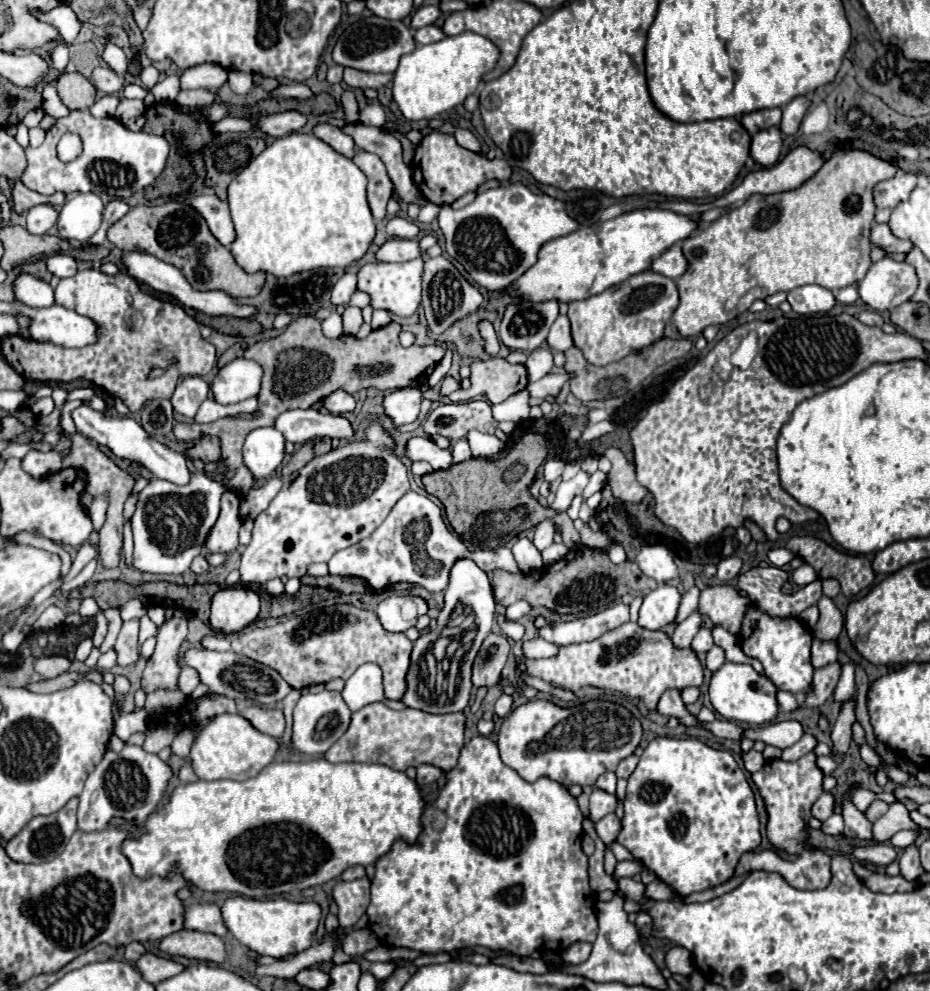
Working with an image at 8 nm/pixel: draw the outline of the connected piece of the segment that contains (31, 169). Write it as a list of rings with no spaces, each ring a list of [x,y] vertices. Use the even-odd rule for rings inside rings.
[[[72,111],[68,117],[58,119],[54,127],[46,133],[46,141],[40,147],[28,147],[28,167],[22,175],[22,183],[42,195],[52,195],[56,191],[72,193],[72,191],[92,191],[96,195],[110,195],[118,199],[126,199],[136,191],[148,187],[164,169],[168,159],[170,145],[164,137],[130,131],[120,121],[106,117],[96,119],[88,111]],[[64,133],[74,133],[82,137],[84,149],[74,161],[60,161],[56,145]]]

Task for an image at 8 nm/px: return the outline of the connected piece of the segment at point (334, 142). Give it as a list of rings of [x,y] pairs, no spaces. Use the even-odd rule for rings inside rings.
[[[320,123],[314,127],[314,135],[318,139],[322,139],[324,143],[328,143],[334,151],[338,151],[344,157],[352,157],[354,155],[354,143],[348,135],[344,135],[338,127],[330,125],[330,123]]]

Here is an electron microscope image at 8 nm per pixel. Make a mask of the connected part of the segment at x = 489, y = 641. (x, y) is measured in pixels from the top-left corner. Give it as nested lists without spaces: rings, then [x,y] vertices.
[[[490,633],[480,647],[478,657],[474,659],[472,685],[476,689],[494,687],[500,681],[500,673],[504,669],[508,653],[510,653],[508,639],[498,633]]]

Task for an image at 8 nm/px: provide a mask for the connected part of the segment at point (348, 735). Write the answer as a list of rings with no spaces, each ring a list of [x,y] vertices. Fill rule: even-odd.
[[[370,703],[360,711],[352,713],[348,731],[324,753],[330,763],[356,761],[356,763],[378,763],[388,765],[396,771],[430,763],[448,771],[456,765],[458,753],[464,745],[464,713],[432,715],[420,709],[390,709],[386,703]]]

